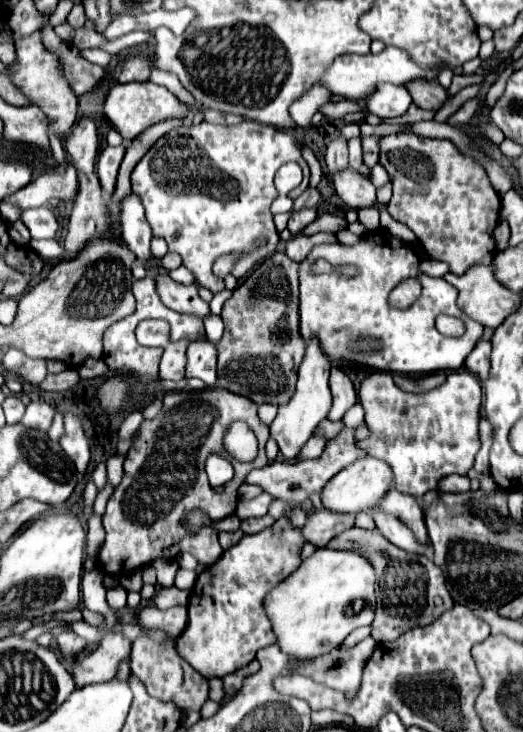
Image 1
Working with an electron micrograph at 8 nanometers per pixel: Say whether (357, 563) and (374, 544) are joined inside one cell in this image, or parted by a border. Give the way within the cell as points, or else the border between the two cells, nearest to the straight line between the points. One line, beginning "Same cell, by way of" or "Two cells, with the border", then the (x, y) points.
Two cells, with the border (358, 548), (363, 550), (372, 562), (377, 577), (376, 599), (378, 604), (371, 625)

